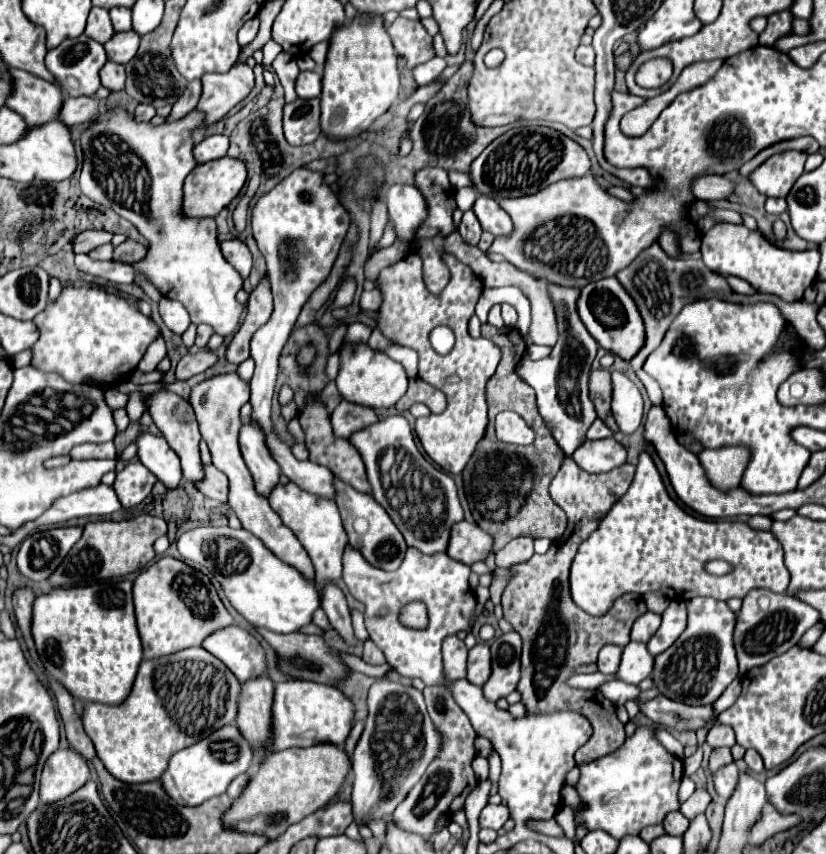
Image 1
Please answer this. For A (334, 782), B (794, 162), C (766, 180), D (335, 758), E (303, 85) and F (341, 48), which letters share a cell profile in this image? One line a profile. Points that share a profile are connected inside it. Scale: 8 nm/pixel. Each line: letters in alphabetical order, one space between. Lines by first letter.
A D
B C
E
F

